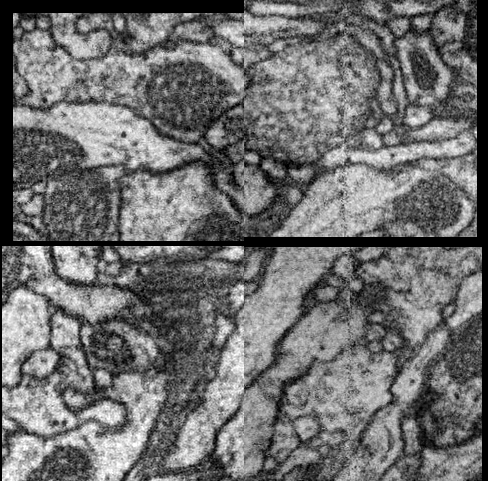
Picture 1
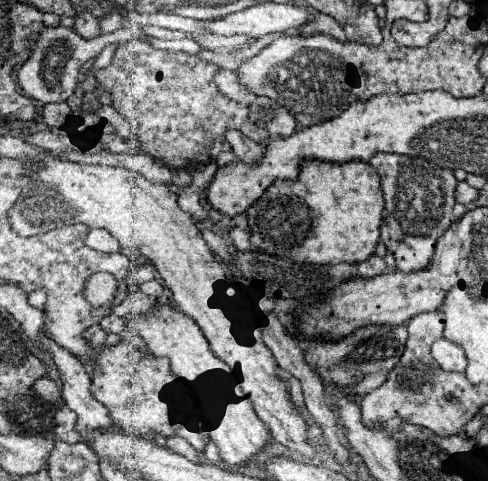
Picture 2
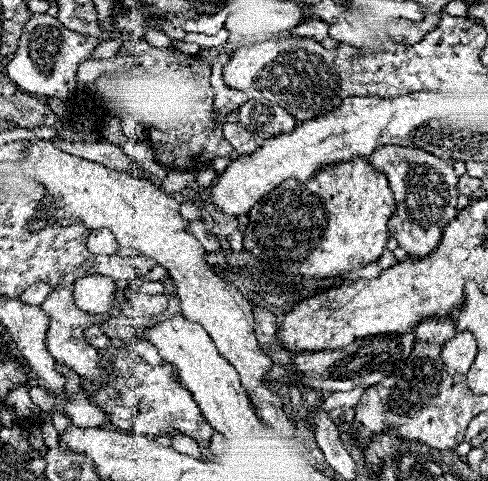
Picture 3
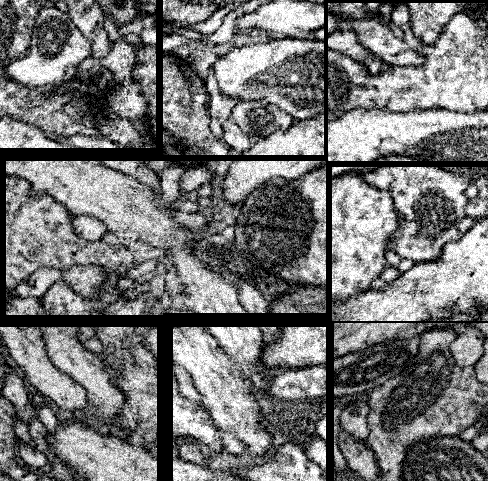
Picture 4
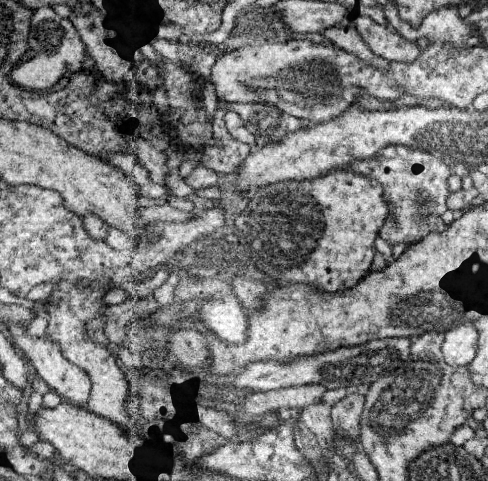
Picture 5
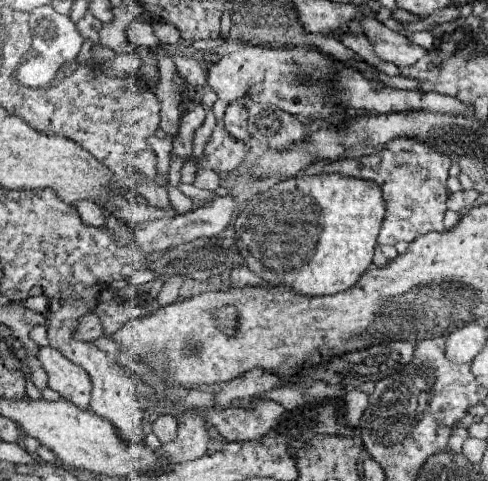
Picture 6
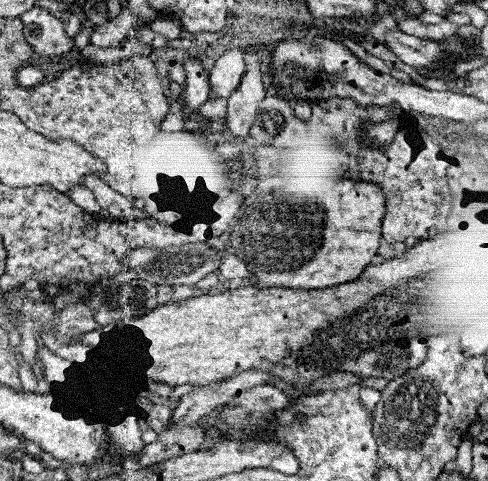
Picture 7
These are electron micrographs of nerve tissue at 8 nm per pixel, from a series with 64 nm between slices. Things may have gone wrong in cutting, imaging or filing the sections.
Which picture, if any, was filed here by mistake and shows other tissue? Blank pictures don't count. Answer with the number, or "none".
none

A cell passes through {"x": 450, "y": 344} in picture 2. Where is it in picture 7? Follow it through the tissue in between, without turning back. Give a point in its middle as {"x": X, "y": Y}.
{"x": 477, "y": 339}

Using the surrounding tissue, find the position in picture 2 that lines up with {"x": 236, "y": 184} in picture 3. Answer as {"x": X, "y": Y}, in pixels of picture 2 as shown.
{"x": 235, "y": 182}

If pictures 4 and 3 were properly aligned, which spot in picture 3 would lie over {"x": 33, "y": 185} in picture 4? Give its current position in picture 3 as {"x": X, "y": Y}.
{"x": 58, "y": 196}

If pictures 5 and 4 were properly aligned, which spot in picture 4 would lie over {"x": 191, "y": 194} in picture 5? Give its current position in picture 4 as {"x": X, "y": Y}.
{"x": 193, "y": 195}

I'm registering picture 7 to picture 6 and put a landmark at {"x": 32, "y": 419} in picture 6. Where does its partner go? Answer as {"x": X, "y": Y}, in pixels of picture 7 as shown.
{"x": 30, "y": 419}

